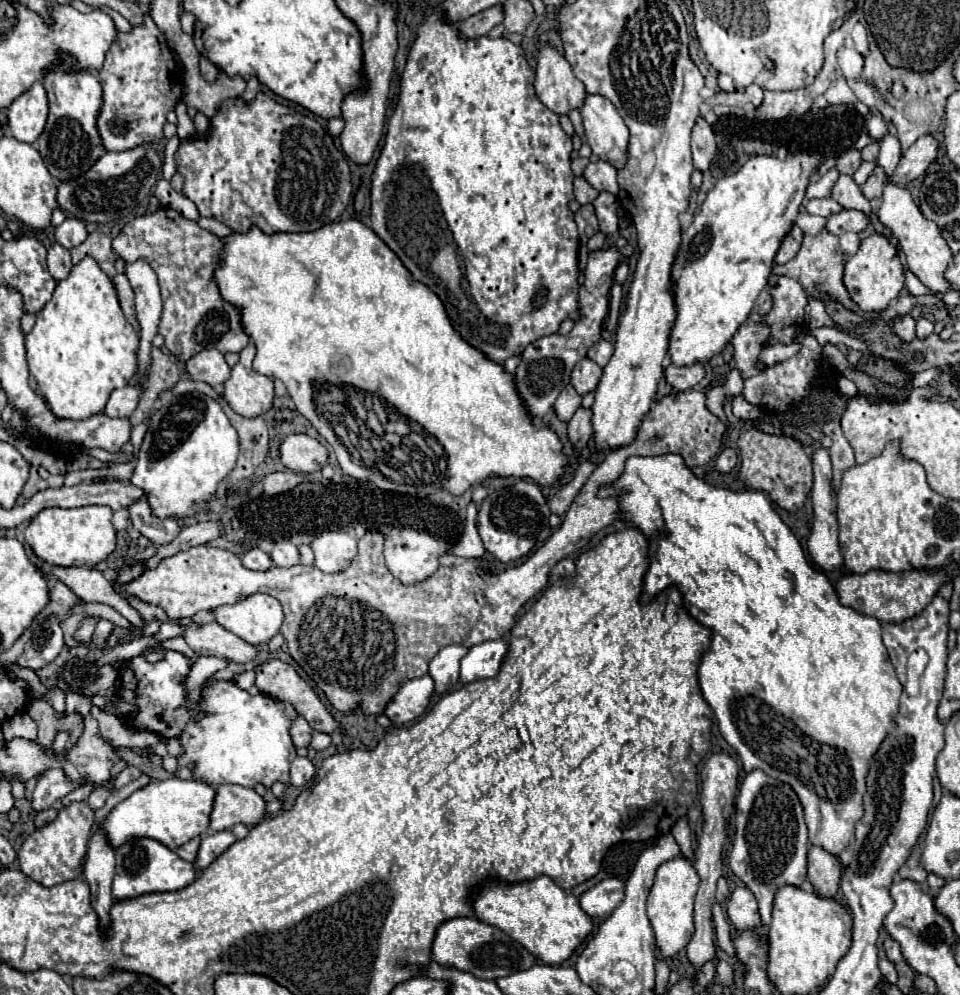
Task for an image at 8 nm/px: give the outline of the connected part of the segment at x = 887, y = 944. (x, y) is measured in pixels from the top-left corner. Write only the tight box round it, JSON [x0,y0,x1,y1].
[884,937,904,963]

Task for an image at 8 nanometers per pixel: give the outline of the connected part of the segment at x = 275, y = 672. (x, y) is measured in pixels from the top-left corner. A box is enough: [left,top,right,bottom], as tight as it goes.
[256,659,338,733]

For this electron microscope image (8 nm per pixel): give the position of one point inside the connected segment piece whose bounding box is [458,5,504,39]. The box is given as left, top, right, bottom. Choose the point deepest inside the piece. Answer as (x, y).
(478, 25)

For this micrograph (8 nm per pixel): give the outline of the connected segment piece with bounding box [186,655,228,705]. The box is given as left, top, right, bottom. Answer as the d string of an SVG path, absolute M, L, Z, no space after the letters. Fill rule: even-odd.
M200 655L186 679L186 689L188 689L188 699L192 701L192 705L198 701L200 697L200 685L210 677L214 675L218 669L226 669L228 661L226 659L218 659L218 657L206 657L206 655Z

